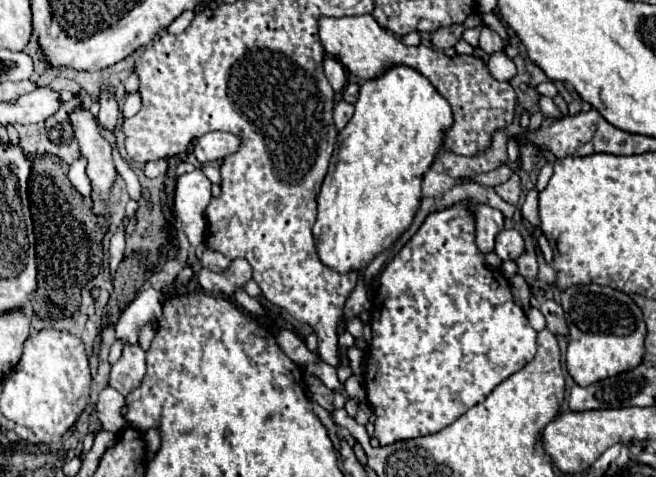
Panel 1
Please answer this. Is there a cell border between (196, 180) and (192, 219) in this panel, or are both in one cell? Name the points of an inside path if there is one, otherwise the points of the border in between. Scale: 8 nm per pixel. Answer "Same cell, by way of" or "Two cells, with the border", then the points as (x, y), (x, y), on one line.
Same cell, by way of (185, 187)

